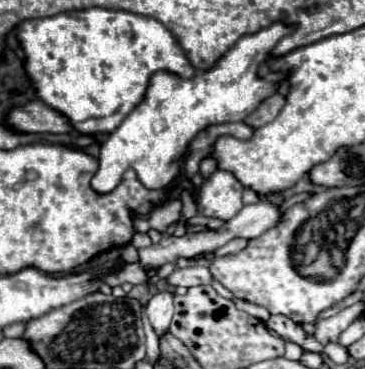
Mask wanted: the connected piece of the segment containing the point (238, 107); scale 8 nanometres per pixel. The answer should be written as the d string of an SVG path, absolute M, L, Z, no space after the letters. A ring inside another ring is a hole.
M273 23L255 35L245 35L213 69L199 73L193 79L181 79L167 71L153 73L141 103L101 143L99 169L91 179L91 187L97 193L111 193L123 181L125 171L133 169L147 189L165 189L183 169L181 155L201 129L217 123L243 121L263 99L275 93L279 81L285 79L285 73L267 73L267 77L259 77L257 71L269 59L269 51L287 33L291 33L291 27Z

